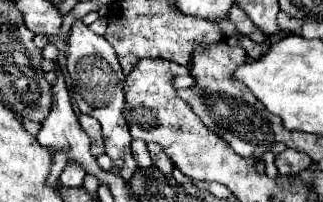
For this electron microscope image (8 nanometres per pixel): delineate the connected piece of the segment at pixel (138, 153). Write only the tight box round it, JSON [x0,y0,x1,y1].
[131,140,151,166]

